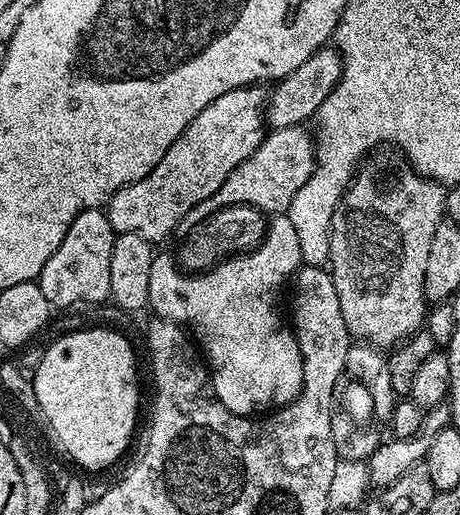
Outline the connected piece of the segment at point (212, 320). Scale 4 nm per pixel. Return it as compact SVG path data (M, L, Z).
M286 213L275 214L269 220L266 238L257 248L249 253L227 258L209 271L189 274L178 267L173 254L158 253L154 256L152 274L148 280L149 310L154 310L153 314L157 318L171 319L173 323L185 325L192 335L194 330L193 338L200 344L208 364L214 396L232 413L253 416L257 407L277 409L292 402L300 393L304 381L304 365L298 336L287 324L287 328L282 324L277 303L278 290L289 279L291 282L292 276L301 266L303 261L300 240L297 239L296 229L292 229L292 221Z

